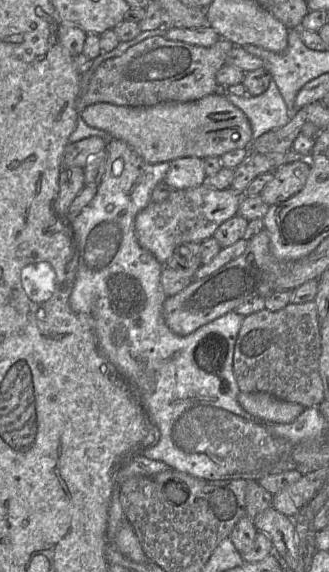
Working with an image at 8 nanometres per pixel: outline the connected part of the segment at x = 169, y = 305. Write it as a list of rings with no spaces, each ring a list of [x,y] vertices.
[[[265,229],[247,242],[244,253],[225,264],[212,274],[194,279],[179,293],[167,297],[163,304],[163,316],[169,329],[186,336],[199,327],[234,311],[238,306],[254,297],[266,297],[274,291],[275,281],[294,262],[282,262],[270,251],[270,238]]]

